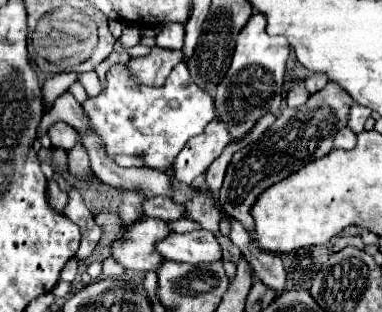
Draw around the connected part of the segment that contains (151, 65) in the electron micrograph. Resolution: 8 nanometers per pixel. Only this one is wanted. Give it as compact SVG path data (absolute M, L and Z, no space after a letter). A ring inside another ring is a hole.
M155 45L149 55L131 59L129 69L135 75L137 83L143 83L149 87L161 87L165 83L169 71L181 61L183 61L181 51L169 51L169 49ZM137 71L139 71L139 75L137 75Z

